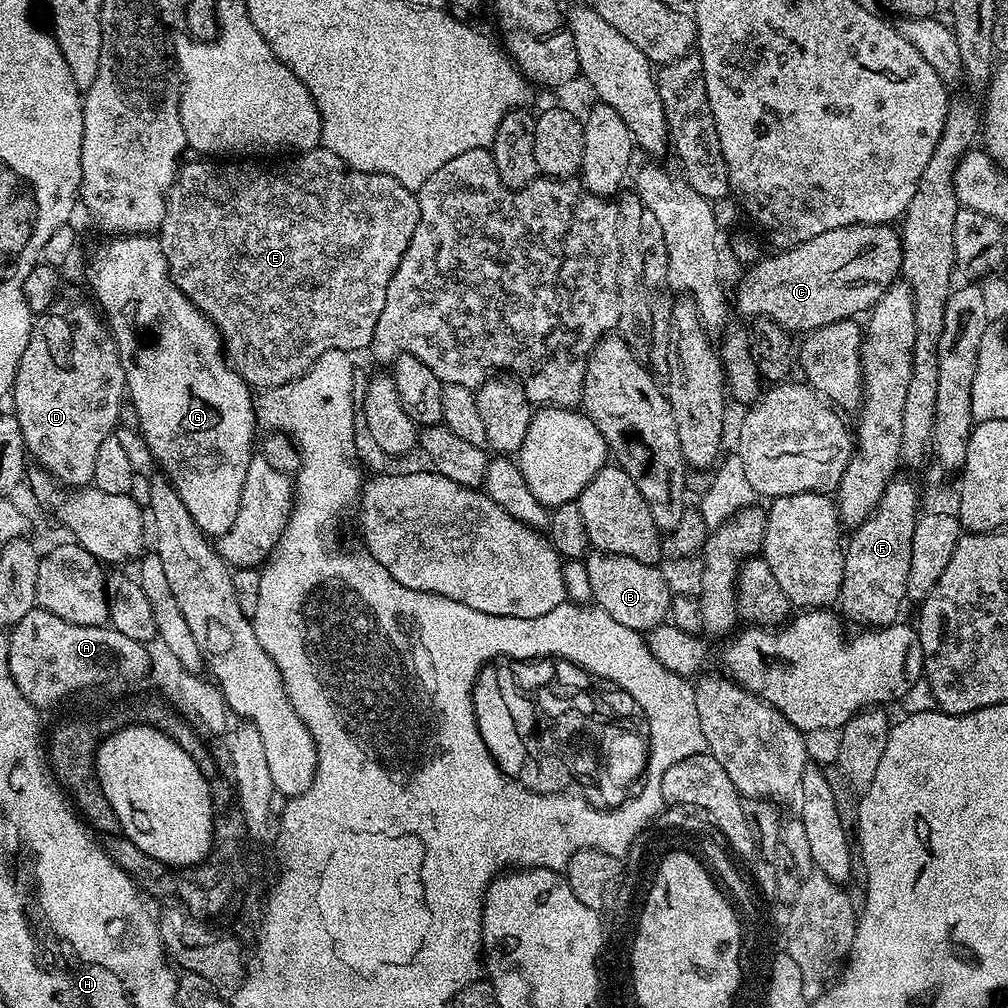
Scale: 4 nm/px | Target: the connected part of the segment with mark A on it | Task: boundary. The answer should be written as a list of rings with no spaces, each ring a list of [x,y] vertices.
[[[37,606],[26,618],[11,625],[8,661],[18,690],[22,690],[24,697],[37,709],[44,710],[71,692],[96,688],[114,679],[116,672],[120,672],[124,680],[134,679],[140,668],[149,667],[150,652],[145,645],[134,638],[126,638],[126,634],[118,634],[118,630],[110,626],[66,622],[66,618],[58,618],[58,614],[50,614],[50,610]]]

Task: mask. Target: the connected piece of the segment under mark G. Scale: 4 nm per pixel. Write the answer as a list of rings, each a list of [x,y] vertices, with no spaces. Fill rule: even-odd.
[[[120,234],[109,240],[112,241],[97,250],[88,280],[96,295],[95,303],[110,321],[110,331],[116,338],[126,396],[131,408],[133,406],[136,410],[144,444],[164,467],[163,475],[172,484],[178,498],[182,498],[186,510],[190,510],[190,518],[198,522],[205,536],[222,537],[238,518],[246,470],[254,463],[252,439],[258,425],[253,389],[228,363],[220,329],[195,308],[172,280],[159,239],[152,234]]]

